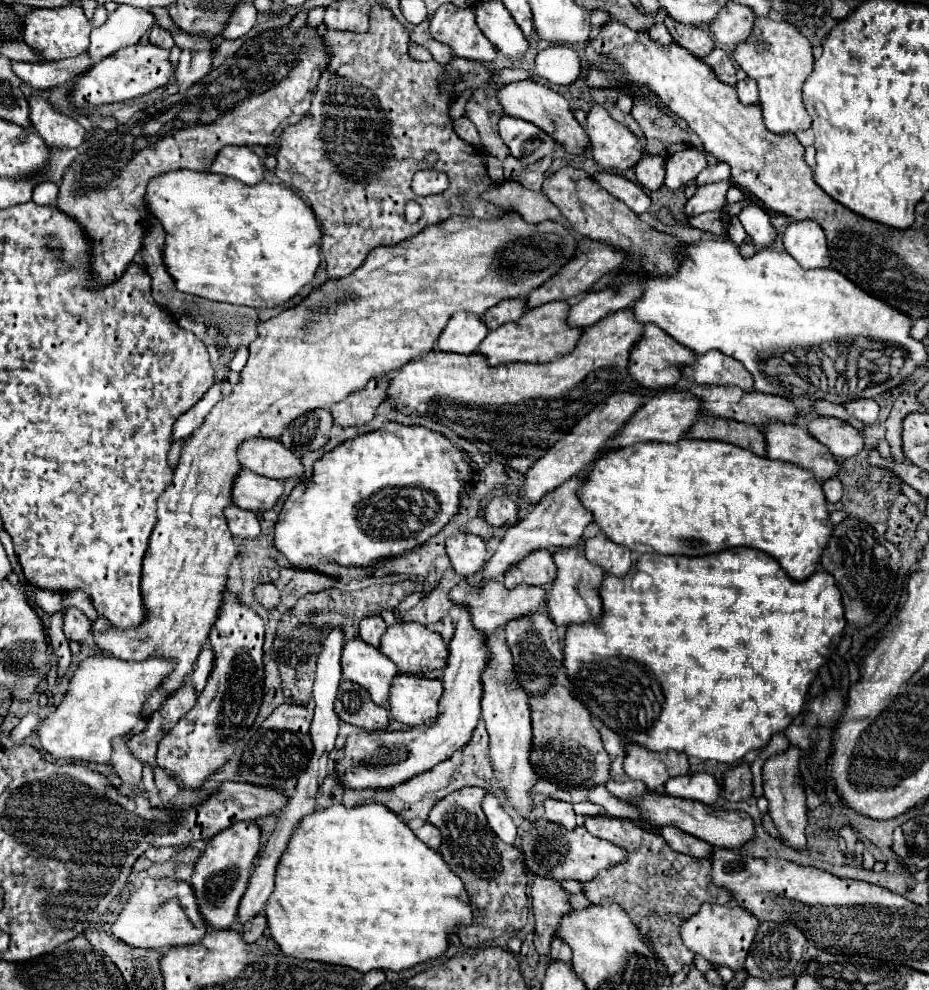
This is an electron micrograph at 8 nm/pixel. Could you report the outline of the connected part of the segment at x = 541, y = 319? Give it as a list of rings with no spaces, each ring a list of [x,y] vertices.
[[[552,301],[548,305],[540,305],[528,309],[518,321],[506,323],[496,331],[490,331],[488,337],[480,343],[478,355],[486,357],[488,365],[508,365],[508,363],[546,363],[560,355],[572,351],[574,343],[578,341],[582,329],[572,329],[566,325],[570,305],[564,301]]]

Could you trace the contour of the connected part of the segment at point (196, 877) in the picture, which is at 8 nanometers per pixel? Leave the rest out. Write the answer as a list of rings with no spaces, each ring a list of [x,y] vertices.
[[[240,821],[218,835],[214,835],[202,857],[196,861],[196,871],[190,879],[192,889],[196,891],[196,901],[200,907],[200,915],[212,929],[226,929],[236,919],[240,899],[244,895],[248,877],[254,867],[254,857],[260,849],[260,829],[256,823]]]

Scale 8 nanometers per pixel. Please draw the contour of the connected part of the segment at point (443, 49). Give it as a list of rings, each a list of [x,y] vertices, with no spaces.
[[[438,43],[438,47],[426,47],[426,49],[432,53],[434,61],[438,61],[440,65],[446,65],[452,59],[452,51],[444,43]]]

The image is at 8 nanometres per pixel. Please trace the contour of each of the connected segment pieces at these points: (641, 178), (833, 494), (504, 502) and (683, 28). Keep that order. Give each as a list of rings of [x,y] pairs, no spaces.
[[[644,155],[636,169],[636,179],[638,183],[648,189],[648,191],[656,191],[664,185],[664,175],[666,175],[666,161],[662,157],[656,155]]]
[[[826,479],[826,481],[822,483],[822,489],[824,489],[826,499],[828,499],[830,503],[840,501],[840,497],[842,497],[842,483],[840,483],[838,479]]]
[[[494,497],[484,507],[484,519],[492,527],[516,525],[518,523],[518,505],[508,497]]]
[[[668,17],[664,19],[664,25],[668,27],[668,31],[674,37],[674,41],[680,47],[684,47],[686,51],[690,51],[698,59],[704,59],[716,47],[714,39],[710,37],[710,33],[702,31],[700,27],[688,27],[688,25],[676,23],[674,19],[668,19]]]

